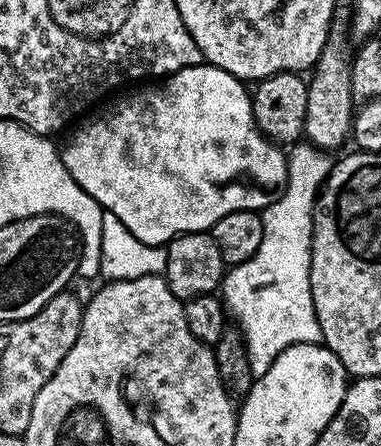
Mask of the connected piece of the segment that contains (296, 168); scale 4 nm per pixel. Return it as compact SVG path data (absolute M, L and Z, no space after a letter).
M298 143L287 153L285 189L261 213L263 243L247 263L232 266L219 290L226 310L245 337L254 378L262 377L278 355L292 345L315 345L321 341L315 315L309 260L313 254L313 206L335 161L326 150Z

